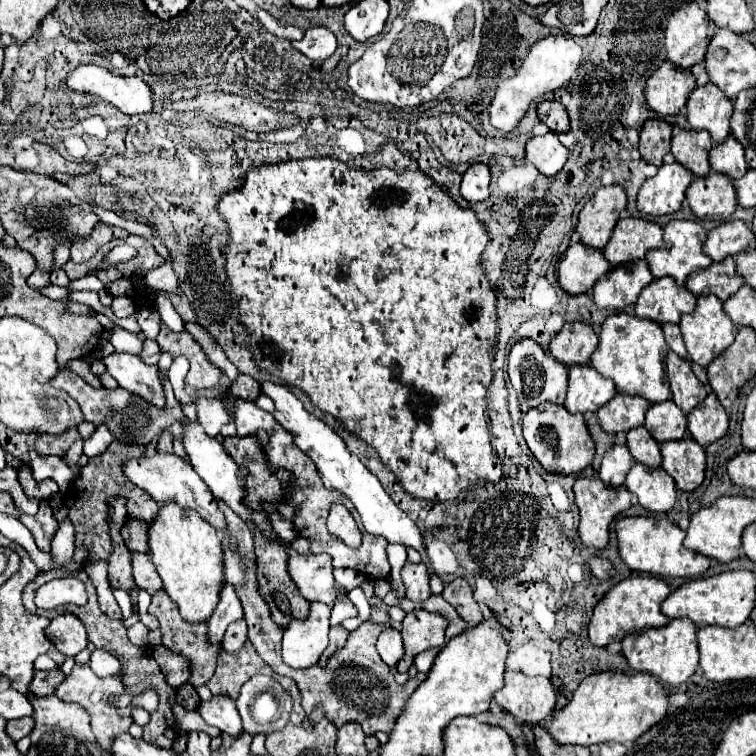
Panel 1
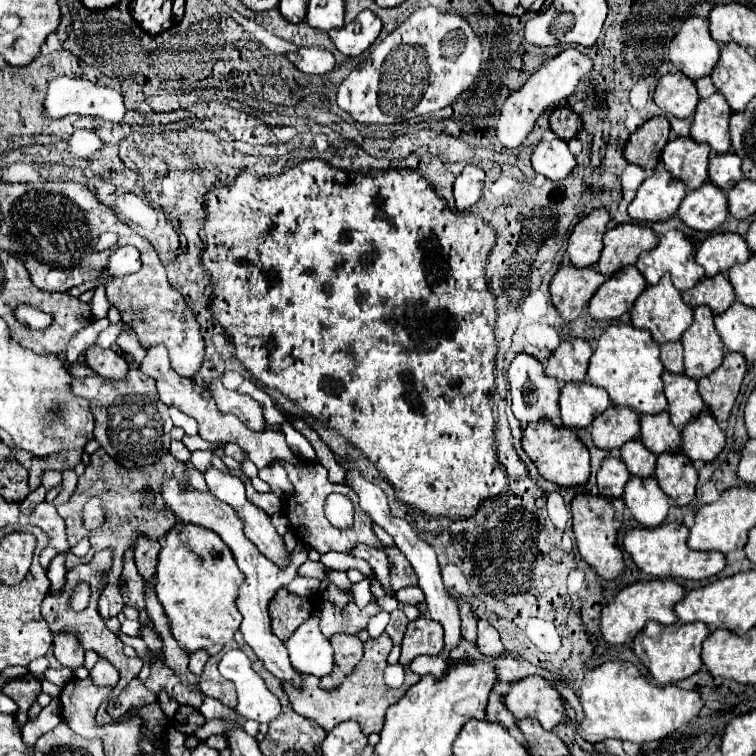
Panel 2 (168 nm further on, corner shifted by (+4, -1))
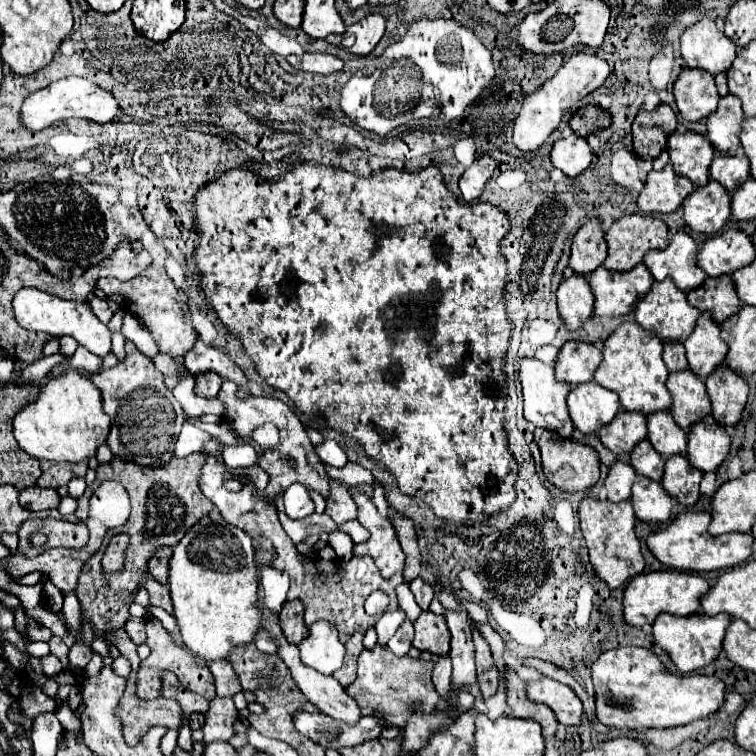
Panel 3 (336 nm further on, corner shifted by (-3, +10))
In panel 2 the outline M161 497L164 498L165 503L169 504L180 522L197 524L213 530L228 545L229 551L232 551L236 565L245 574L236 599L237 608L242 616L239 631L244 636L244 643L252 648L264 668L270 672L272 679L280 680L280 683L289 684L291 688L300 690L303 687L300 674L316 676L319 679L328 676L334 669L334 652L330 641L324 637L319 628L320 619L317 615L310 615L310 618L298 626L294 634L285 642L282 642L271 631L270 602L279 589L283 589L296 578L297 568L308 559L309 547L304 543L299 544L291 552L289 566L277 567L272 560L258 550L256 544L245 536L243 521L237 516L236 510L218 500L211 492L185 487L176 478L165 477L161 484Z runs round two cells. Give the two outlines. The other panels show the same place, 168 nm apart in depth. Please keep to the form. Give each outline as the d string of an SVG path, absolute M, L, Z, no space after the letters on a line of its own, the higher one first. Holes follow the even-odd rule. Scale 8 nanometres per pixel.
M165 477L161 484L161 497L169 504L177 519L183 523L197 524L200 527L209 528L220 536L232 551L233 559L241 572L245 574L243 584L239 588L236 605L242 616L239 631L244 636L244 643L248 644L258 656L264 668L270 672L272 679L280 680L280 683L289 684L291 688L300 690L303 687L303 679L299 672L292 667L285 642L271 631L271 618L269 605L279 589L290 584L297 576L297 568L308 559L309 547L304 543L299 544L291 552L291 560L287 568L277 567L263 552L258 550L256 544L245 536L243 521L237 516L236 510L218 500L211 492L202 492L192 487L185 487L176 478Z
M310 615L298 629L285 640L290 663L300 674L322 679L334 669L335 660L332 645L319 628L320 619Z

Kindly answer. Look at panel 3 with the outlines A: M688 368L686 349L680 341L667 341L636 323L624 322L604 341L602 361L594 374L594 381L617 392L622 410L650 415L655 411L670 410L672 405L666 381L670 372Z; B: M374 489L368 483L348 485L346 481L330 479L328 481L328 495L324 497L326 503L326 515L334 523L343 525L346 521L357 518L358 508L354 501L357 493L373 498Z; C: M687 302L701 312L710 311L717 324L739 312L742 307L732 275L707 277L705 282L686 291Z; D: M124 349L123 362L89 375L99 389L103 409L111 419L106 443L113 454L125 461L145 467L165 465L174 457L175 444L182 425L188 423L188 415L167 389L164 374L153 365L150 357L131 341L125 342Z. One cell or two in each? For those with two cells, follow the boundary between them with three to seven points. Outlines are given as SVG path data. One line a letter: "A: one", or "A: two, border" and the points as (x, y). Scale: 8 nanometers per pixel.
A: two, border (664, 342), (661, 357), (669, 372)
B: one
C: one
D: one

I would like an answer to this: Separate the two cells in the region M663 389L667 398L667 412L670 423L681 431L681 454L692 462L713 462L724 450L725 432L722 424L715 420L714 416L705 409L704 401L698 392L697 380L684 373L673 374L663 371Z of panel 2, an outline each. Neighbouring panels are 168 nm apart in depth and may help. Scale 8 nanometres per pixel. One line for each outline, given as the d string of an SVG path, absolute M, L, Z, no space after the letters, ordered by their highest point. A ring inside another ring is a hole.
M663 371L661 377L670 423L681 430L689 422L696 420L705 409L704 401L698 392L697 380L684 373L673 374L666 371Z
M707 409L681 430L681 454L692 462L713 462L724 450L725 432Z

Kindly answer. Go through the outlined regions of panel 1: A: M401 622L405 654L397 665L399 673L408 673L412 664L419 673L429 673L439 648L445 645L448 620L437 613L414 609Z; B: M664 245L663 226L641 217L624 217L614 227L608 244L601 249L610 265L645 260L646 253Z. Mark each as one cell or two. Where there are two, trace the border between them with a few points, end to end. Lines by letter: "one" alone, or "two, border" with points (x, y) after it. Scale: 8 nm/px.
A: two, border (438, 648), (433, 647), (423, 650), (412, 660), (413, 663)
B: one

